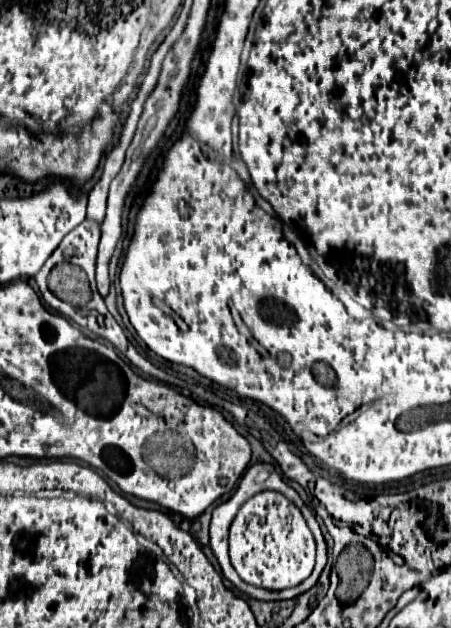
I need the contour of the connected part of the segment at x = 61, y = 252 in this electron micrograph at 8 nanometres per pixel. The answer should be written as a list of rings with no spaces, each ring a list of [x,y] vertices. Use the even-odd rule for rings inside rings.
[[[84,220],[80,228],[74,228],[56,248],[58,260],[62,258],[70,264],[78,264],[86,276],[90,278],[90,284],[94,288],[94,264],[96,264],[96,252],[100,242],[100,228],[92,220]]]

